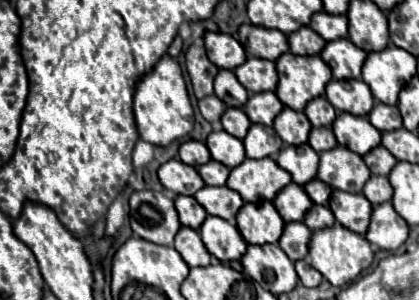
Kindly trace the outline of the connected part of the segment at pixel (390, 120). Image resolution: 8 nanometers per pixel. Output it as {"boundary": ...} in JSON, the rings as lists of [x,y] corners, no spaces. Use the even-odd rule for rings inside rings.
{"boundary":[[[376,102],[374,108],[370,110],[368,114],[368,120],[374,128],[378,128],[380,132],[386,132],[386,130],[398,130],[402,128],[402,118],[398,114],[398,108],[396,106],[386,106],[382,102]]]}

